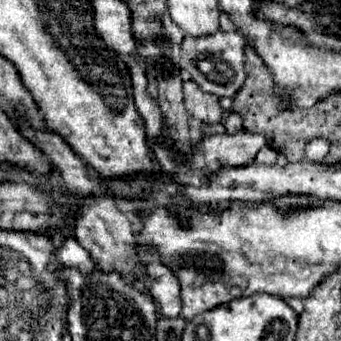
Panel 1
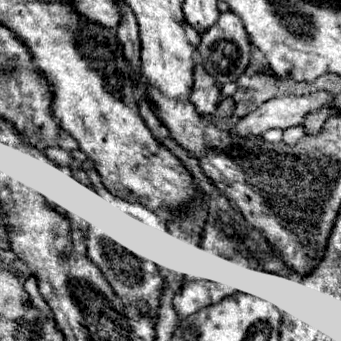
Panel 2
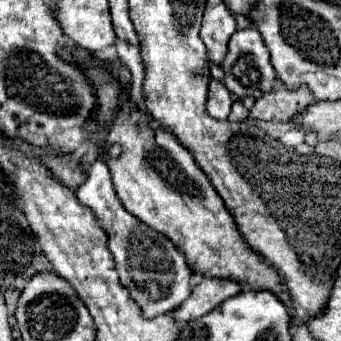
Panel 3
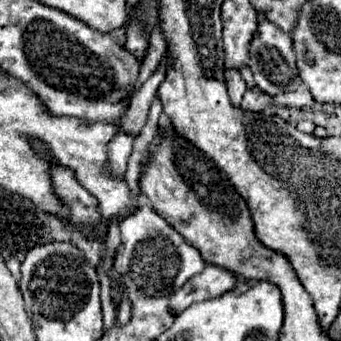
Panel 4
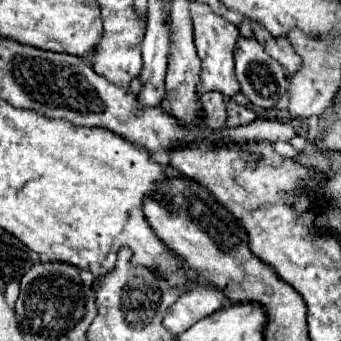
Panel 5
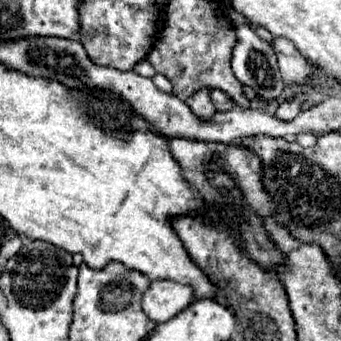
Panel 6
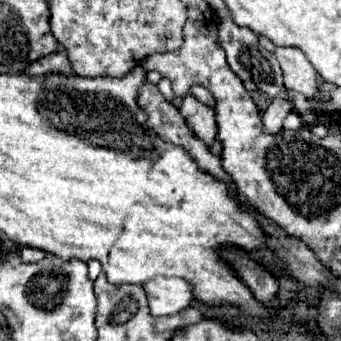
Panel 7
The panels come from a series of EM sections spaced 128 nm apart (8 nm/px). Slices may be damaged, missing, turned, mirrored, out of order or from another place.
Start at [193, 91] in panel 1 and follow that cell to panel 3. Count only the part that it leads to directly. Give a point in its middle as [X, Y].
[219, 101]

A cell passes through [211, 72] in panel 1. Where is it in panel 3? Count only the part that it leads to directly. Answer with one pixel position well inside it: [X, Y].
[248, 72]

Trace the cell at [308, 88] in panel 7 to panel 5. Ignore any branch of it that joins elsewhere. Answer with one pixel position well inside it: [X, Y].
[281, 50]

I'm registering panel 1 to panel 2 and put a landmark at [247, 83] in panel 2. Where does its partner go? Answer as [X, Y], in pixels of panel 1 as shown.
[252, 104]

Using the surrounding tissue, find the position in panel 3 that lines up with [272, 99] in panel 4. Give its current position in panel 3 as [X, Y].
[257, 111]

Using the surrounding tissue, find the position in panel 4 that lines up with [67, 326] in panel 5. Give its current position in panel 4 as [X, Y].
[71, 304]

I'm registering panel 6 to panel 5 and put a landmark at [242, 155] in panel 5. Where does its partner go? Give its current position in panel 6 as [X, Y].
[236, 141]

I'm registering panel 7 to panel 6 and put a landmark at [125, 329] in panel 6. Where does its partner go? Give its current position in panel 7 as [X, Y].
[145, 332]

